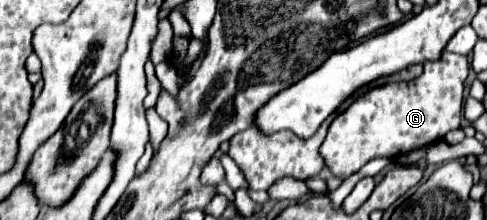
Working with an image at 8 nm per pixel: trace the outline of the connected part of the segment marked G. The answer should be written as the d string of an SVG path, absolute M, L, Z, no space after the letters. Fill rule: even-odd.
M445 51L441 59L437 59L435 63L425 63L425 71L419 79L415 79L415 83L389 83L383 87L375 87L363 97L359 97L353 105L349 105L347 111L335 117L321 145L321 157L329 167L329 171L339 179L347 179L375 157L399 157L403 153L427 147L443 139L449 131L459 129L463 111L463 81L467 73L469 73L467 57L451 55Z

